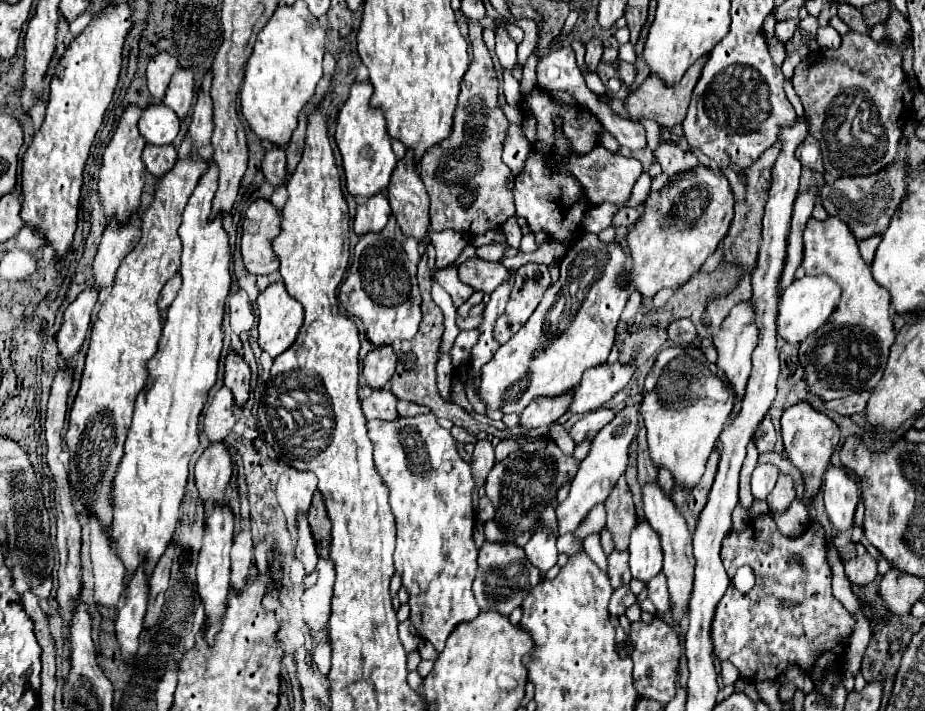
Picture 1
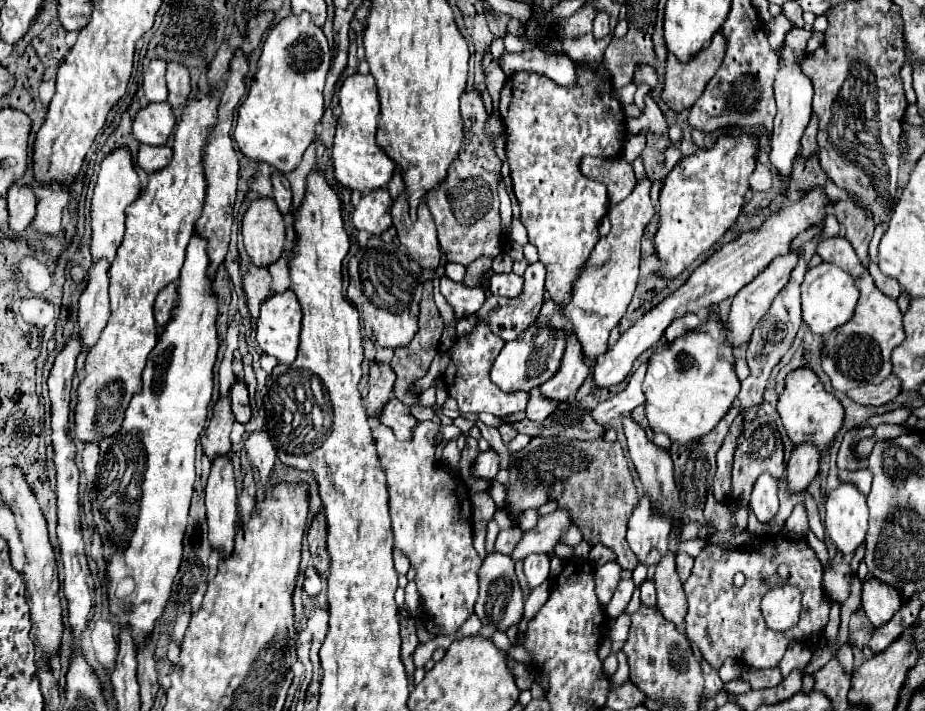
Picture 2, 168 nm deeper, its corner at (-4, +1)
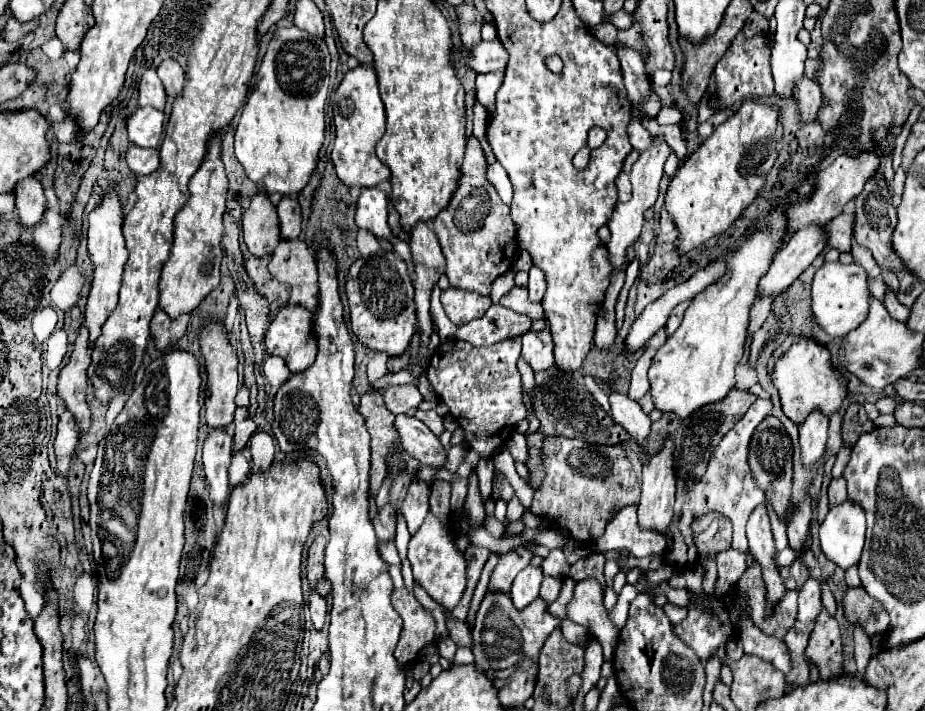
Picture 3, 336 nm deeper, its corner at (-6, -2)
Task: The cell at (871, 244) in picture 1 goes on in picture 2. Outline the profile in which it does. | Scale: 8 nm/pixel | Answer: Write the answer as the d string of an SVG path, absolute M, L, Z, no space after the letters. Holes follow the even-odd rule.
M869 261L869 273L871 273L871 277L873 277L875 285L877 285L877 287L879 287L879 289L881 289L885 295L889 295L889 297L893 297L893 299L897 299L897 297L901 295L901 287L899 287L899 283L897 283L895 279L885 277L883 273L879 273L877 263Z

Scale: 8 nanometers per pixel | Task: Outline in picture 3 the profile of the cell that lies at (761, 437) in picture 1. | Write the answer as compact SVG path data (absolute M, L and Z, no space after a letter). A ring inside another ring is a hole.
M767 416L757 430L753 432L751 446L749 446L749 466L753 472L755 482L759 488L765 492L767 500L771 502L775 514L779 516L781 522L785 522L785 514L791 506L791 484L793 484L793 444L791 438L781 424L779 418Z

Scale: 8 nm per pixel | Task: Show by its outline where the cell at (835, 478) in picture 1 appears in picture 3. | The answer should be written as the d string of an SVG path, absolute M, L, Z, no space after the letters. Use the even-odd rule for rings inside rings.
M857 504L833 506L819 528L821 550L839 568L847 570L859 562L865 544L865 512Z

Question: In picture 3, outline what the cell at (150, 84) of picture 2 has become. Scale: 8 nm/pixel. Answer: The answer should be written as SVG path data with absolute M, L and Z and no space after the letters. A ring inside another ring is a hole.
M149 68L139 80L139 106L153 106L157 110L165 106L165 90L155 68Z

